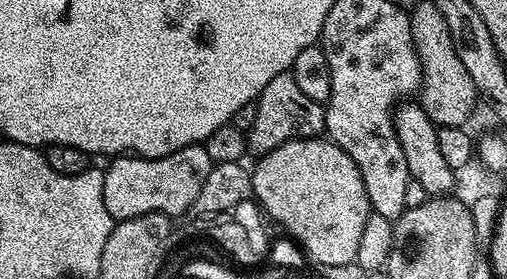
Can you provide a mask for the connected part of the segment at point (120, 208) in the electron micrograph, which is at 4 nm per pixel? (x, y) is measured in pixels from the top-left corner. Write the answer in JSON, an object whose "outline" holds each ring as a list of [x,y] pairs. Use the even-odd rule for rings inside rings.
{"outline":[[[204,145],[184,147],[167,157],[143,159],[140,157],[117,157],[110,167],[104,168],[103,205],[114,221],[139,217],[147,213],[159,213],[176,217],[192,208],[213,162]]]}

